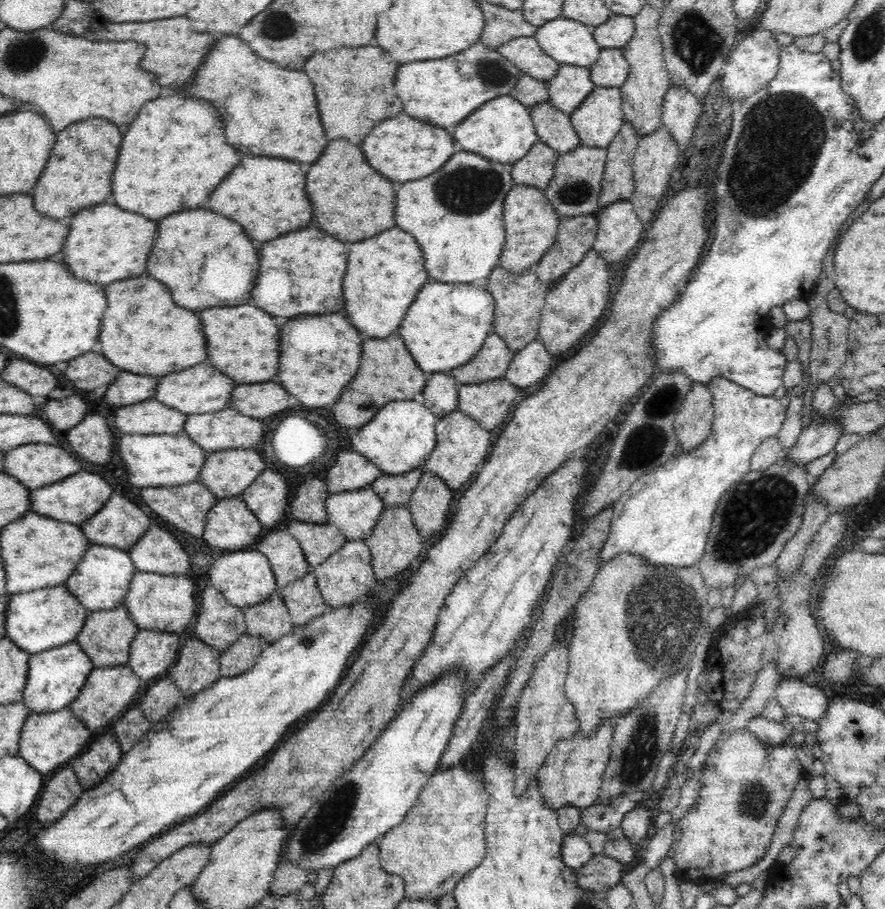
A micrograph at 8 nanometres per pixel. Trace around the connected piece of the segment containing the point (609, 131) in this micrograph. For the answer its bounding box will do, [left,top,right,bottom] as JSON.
[569,87,625,149]

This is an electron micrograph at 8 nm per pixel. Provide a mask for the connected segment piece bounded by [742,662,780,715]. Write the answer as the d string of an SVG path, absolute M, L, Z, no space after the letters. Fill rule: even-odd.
M775 662L766 664L758 676L756 676L755 686L749 698L742 704L742 710L750 712L750 714L762 715L764 708L769 700L774 697L777 684L780 680L780 676L777 673Z

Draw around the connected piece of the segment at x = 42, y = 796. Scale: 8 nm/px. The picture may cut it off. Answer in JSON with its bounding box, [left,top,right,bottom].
[35,765,83,822]

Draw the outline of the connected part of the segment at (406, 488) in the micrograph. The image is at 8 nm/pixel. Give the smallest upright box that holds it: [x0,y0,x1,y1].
[371,465,425,506]

